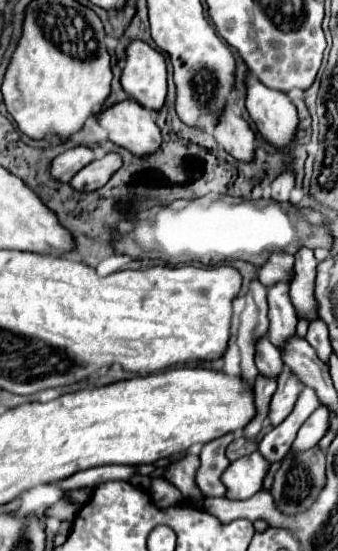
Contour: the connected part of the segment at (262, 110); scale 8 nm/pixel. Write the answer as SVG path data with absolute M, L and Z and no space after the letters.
M253 76L247 78L247 110L259 134L275 148L287 150L295 138L299 118L297 108L283 92L263 86Z

